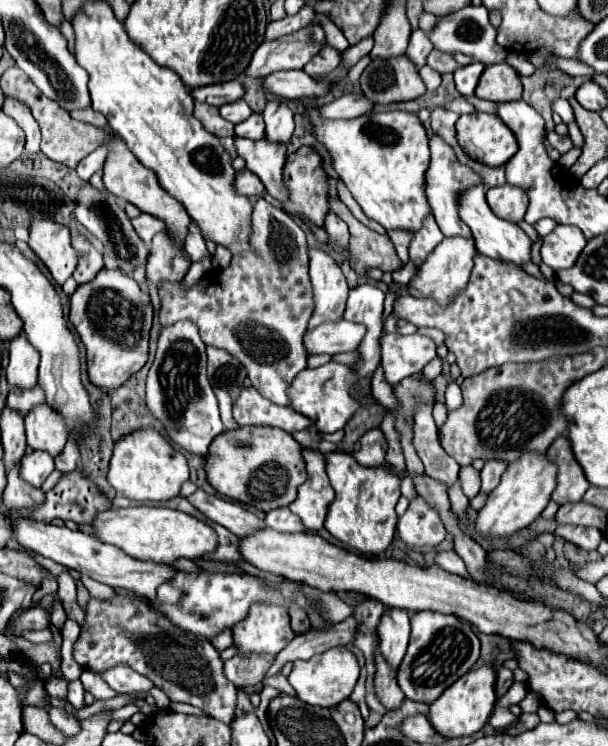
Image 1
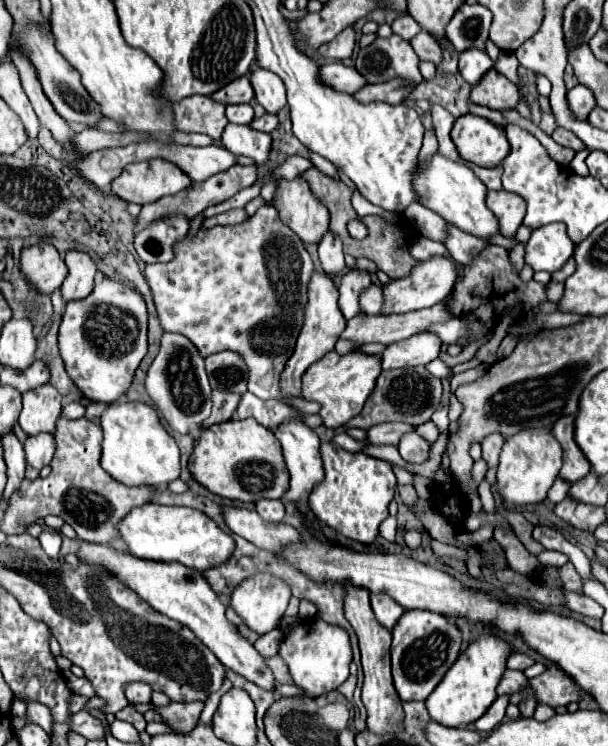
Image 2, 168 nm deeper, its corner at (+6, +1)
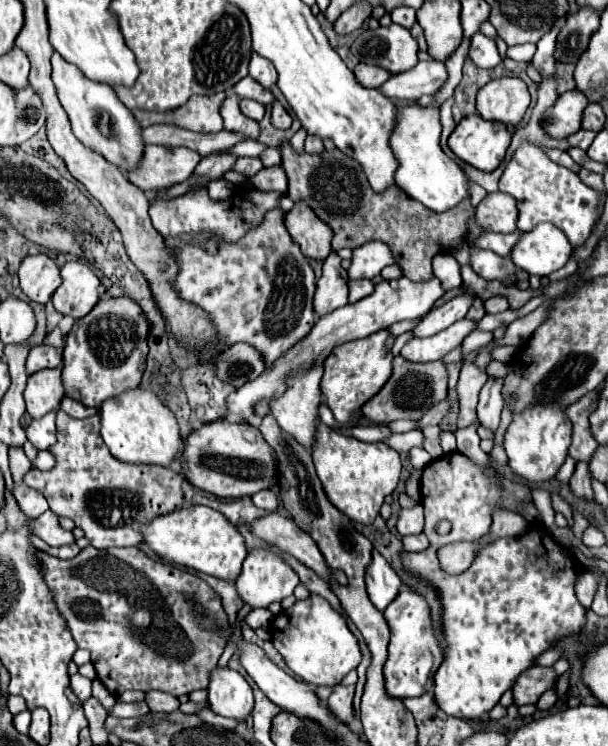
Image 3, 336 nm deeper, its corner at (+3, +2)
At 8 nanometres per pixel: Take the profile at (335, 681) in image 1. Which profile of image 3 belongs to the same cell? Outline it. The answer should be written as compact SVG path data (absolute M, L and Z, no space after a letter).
M311 593L305 601L295 601L289 609L271 621L271 643L283 655L287 667L309 685L335 687L361 663L357 637L349 631L347 621L329 605L327 599Z

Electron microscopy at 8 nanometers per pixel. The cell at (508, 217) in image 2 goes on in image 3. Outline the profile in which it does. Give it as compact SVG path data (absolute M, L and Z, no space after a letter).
M489 193L475 207L475 221L483 231L513 233L517 229L517 207L515 199L505 193Z

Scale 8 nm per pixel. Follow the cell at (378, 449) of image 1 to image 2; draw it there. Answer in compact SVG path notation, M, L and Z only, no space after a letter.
M396 422L396 424L378 424L378 426L372 426L368 430L368 442L372 446L380 446L380 444L392 444L392 446L396 446L400 442L400 436L404 432L408 432L408 430L412 430L412 428L414 426L400 424L400 422Z

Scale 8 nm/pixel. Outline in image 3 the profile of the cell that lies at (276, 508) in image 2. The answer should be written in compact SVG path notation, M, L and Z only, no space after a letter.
M263 489L263 491L255 493L251 499L253 499L253 503L257 507L267 509L267 511L275 511L279 507L279 501L277 501L277 497L275 497L275 493L271 489Z

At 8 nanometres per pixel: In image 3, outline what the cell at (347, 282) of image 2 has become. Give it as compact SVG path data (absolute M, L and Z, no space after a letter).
M369 241L353 249L349 279L373 279L385 265L393 265L393 253L383 241Z

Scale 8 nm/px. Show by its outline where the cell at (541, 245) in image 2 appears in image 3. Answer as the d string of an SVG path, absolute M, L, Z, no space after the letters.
M549 223L537 225L533 231L523 233L511 251L513 263L529 275L545 277L561 269L573 253L567 237Z

